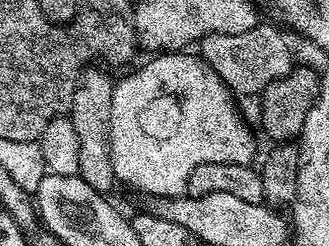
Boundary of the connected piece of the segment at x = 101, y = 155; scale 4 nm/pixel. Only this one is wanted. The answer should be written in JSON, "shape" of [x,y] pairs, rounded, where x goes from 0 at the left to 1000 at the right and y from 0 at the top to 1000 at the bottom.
{"shape":[[[277,272],[249,305],[216,407],[210,472],[234,528],[234,565],[246,577],[246,679],[240,720],[271,744],[286,776],[310,793],[334,789],[334,768],[356,752],[343,679],[343,630],[334,626],[334,439],[353,333],[334,325],[307,285]]]}

